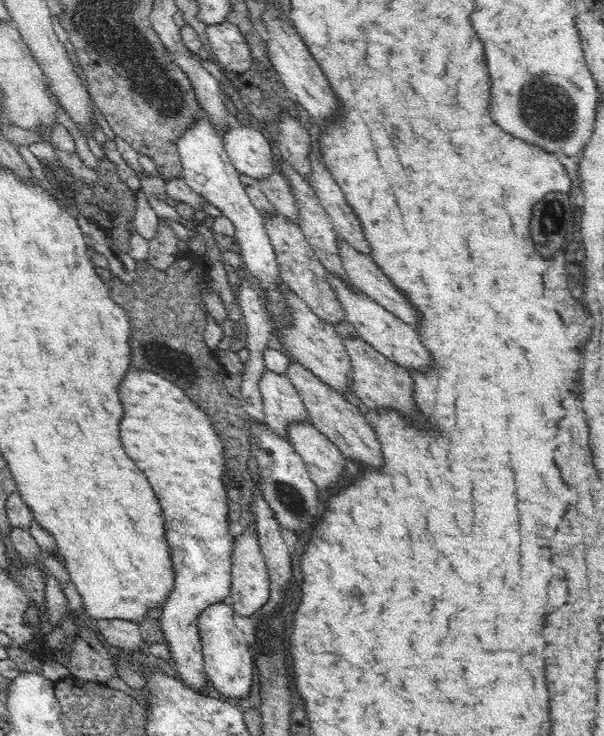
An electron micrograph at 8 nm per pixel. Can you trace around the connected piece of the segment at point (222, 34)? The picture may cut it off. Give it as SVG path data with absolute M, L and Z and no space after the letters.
M230 22L208 25L206 28L212 52L216 61L225 74L232 73L236 77L242 76L248 70L252 60L252 52L244 34Z

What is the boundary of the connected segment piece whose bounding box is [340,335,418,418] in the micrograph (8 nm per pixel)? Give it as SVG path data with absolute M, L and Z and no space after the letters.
M359 335L340 336L344 343L350 365L352 365L352 378L348 382L351 390L362 398L362 404L366 404L366 410L377 411L378 409L395 409L407 418L413 418L418 412L415 406L414 381L408 369L397 365L394 361L377 352Z

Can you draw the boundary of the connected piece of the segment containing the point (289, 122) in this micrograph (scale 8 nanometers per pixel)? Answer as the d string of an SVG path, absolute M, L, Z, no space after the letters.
M282 110L281 114L278 123L275 124L279 131L276 137L279 157L307 178L310 172L308 156L312 144L308 130L297 118L294 120L288 111Z

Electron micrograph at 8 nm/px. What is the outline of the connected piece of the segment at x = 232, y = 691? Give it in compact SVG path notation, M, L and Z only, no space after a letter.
M216 602L207 606L200 613L197 619L199 633L201 636L201 649L203 650L203 663L206 672L210 674L212 686L224 694L234 696L235 699L242 699L248 695L250 685L255 676L254 662L252 661L251 643L246 639L245 634L234 623L234 609L232 605L223 602Z

